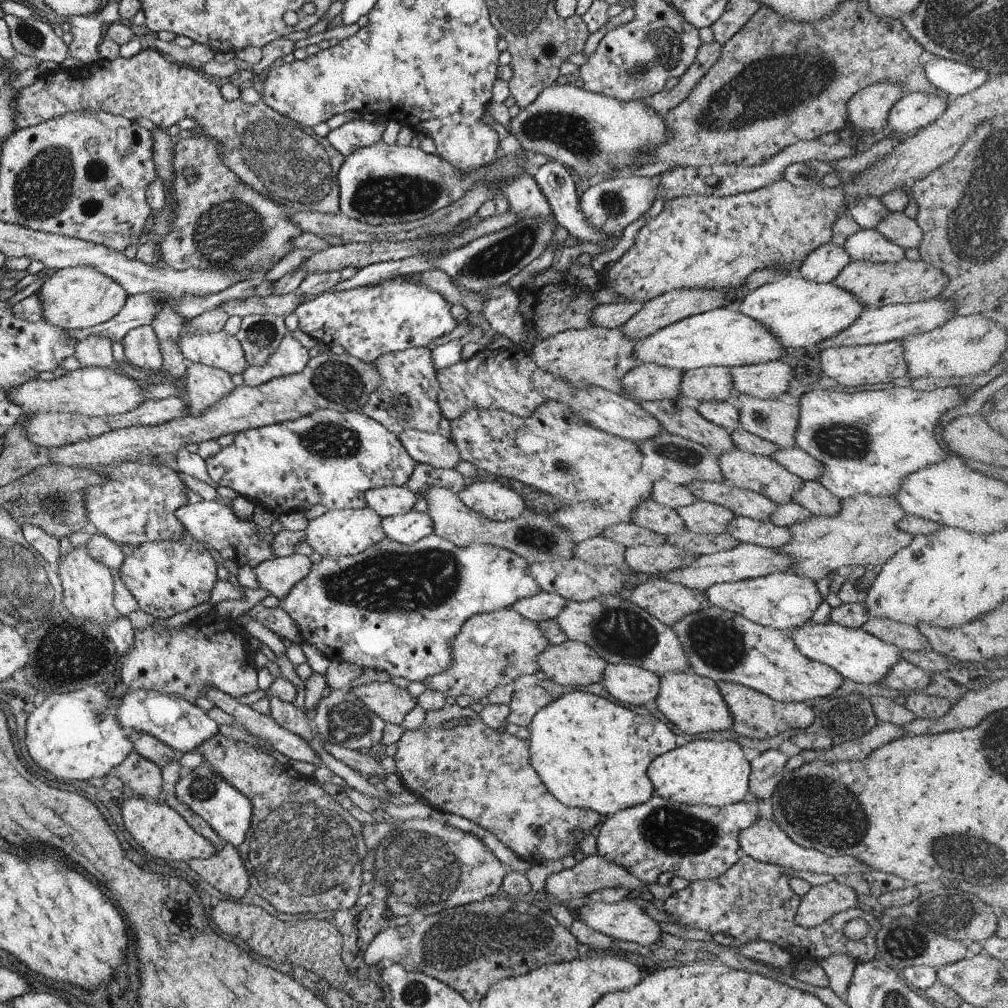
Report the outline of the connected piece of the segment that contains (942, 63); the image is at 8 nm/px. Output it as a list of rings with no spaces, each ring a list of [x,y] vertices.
[[[930,55],[923,61],[923,69],[929,82],[952,99],[976,90],[991,78],[986,69]]]

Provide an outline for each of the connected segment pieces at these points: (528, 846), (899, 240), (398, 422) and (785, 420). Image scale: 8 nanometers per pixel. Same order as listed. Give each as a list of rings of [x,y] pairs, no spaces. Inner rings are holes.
[[[453,701],[446,702],[440,710],[425,713],[422,727],[404,731],[397,742],[394,759],[396,773],[405,788],[426,800],[433,808],[475,822],[489,830],[520,858],[532,864],[564,858],[577,843],[574,832],[581,831],[588,835],[600,822],[601,814],[590,809],[567,807],[548,790],[529,761],[529,739],[518,739],[510,735],[505,727],[500,730],[487,727],[472,707],[460,707]],[[461,718],[468,718],[471,722],[457,726],[456,720]]]
[[[904,211],[888,213],[874,229],[903,249],[918,247],[924,236],[916,220],[909,218]]]
[[[412,347],[402,352],[394,351],[379,356],[373,365],[381,376],[381,383],[360,411],[396,435],[404,429],[438,433],[438,424],[443,417],[437,399],[441,386],[437,382],[437,370],[432,363],[430,350]]]
[[[738,394],[739,423],[753,435],[778,444],[784,449],[797,446],[799,406],[778,399],[759,399]]]

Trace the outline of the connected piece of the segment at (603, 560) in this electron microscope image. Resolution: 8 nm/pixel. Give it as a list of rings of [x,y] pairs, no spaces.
[[[600,535],[587,541],[580,541],[575,556],[594,566],[618,567],[625,564],[626,547]]]

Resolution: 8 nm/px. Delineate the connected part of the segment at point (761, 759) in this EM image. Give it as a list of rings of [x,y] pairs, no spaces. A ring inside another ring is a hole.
[[[775,749],[767,750],[751,762],[748,797],[766,800],[774,794],[777,784],[785,775],[789,758]]]

